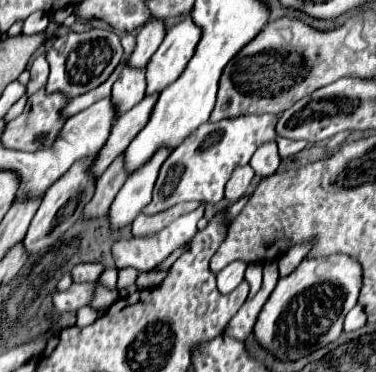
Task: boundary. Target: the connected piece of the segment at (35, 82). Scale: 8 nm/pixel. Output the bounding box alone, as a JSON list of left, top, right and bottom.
[28,53,48,95]

